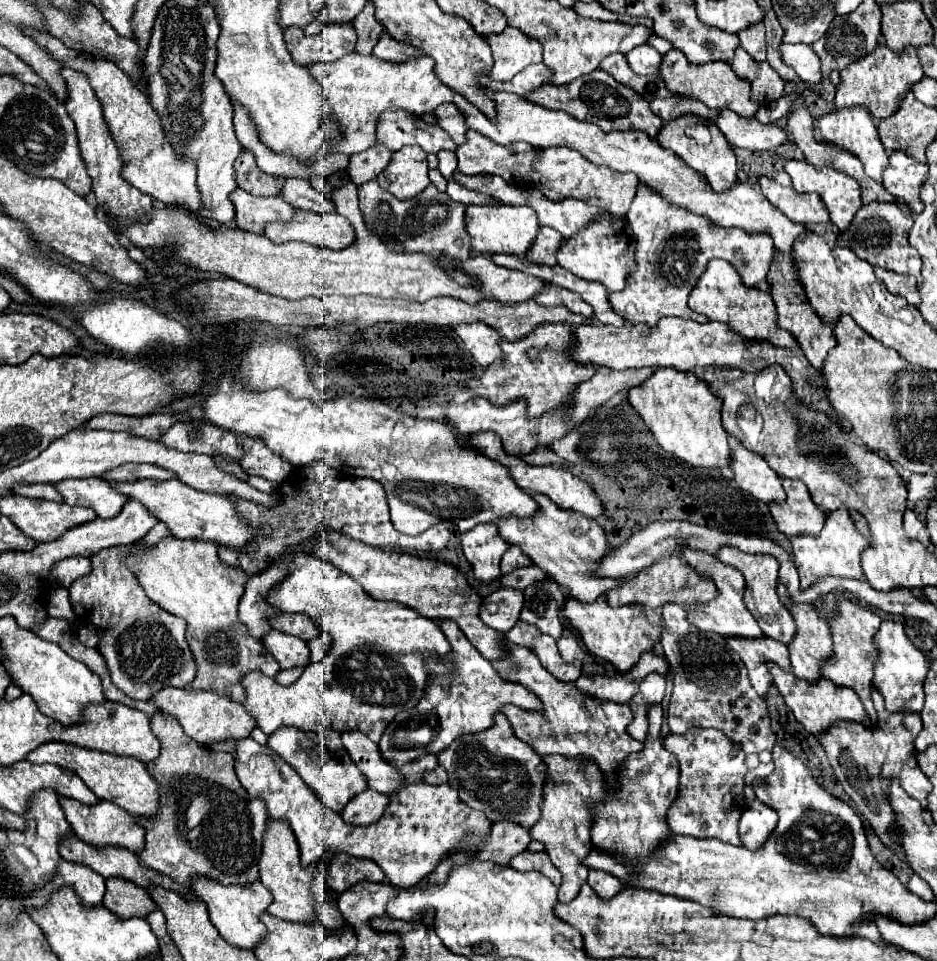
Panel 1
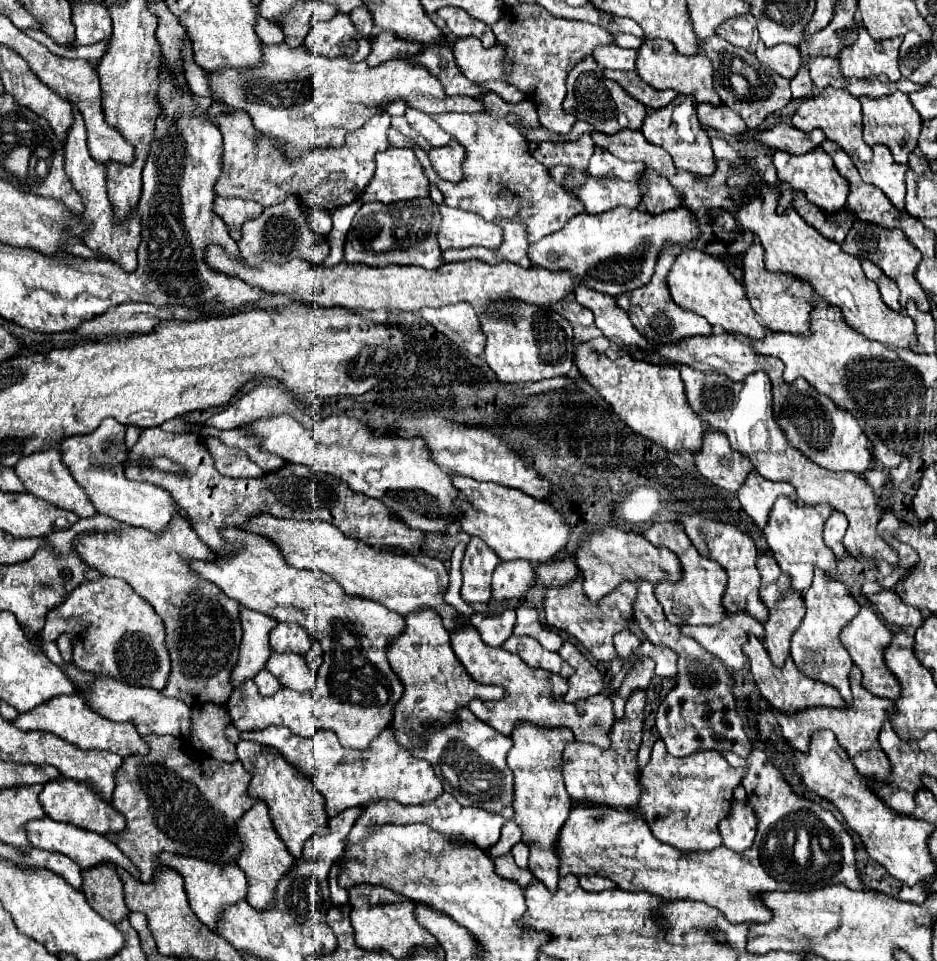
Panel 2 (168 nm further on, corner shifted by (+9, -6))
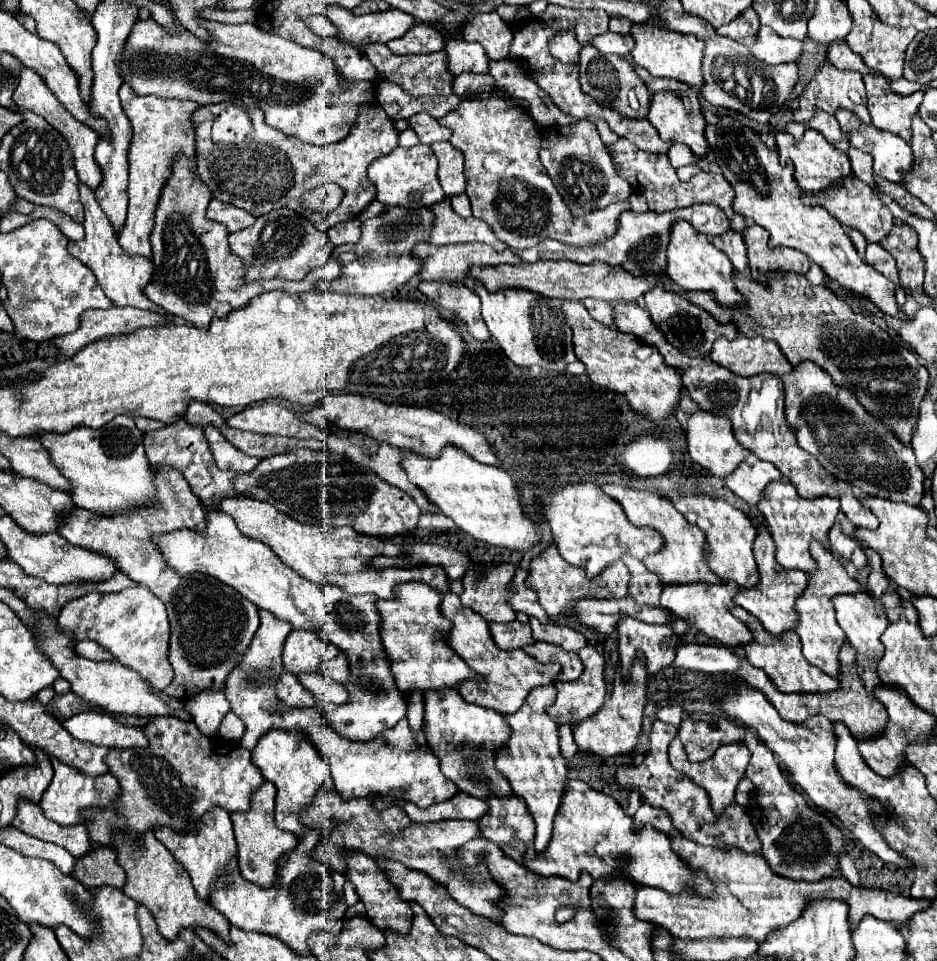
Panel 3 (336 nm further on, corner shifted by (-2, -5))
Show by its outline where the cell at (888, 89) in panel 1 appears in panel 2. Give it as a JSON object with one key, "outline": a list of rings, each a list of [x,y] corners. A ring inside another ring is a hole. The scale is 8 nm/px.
{"outline":[[[859,28],[859,38],[855,42],[855,46],[845,48],[839,56],[839,64],[841,64],[841,74],[845,78],[877,78],[879,74],[887,74],[889,80],[899,80],[901,72],[899,72],[899,46],[901,46],[903,38],[891,38],[891,40],[873,40],[865,28]]]}

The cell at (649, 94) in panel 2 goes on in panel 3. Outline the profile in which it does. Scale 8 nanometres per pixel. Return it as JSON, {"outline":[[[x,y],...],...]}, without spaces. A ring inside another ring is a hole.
{"outline":[[[636,65],[636,71],[642,77],[642,81],[646,83],[650,93],[656,93],[656,91],[688,91],[690,89],[690,85],[686,85],[682,81],[668,79],[668,77],[654,77],[654,75],[650,75],[646,69],[642,69],[638,65]]]}

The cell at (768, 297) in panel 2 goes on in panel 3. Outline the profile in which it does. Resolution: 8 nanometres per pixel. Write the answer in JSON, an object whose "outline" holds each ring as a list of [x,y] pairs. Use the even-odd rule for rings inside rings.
{"outline":[[[750,225],[742,233],[748,249],[748,265],[754,281],[764,281],[764,271],[796,271],[804,275],[810,267],[810,261],[800,251],[790,247],[768,247],[768,233],[760,225]]]}

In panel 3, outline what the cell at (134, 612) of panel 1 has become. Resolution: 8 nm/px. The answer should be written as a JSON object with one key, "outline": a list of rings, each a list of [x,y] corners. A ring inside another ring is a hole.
{"outline":[[[136,585],[120,593],[88,593],[80,599],[70,601],[58,617],[62,631],[74,633],[76,639],[96,641],[100,647],[108,649],[116,661],[124,667],[136,671],[154,689],[164,689],[172,681],[172,667],[168,663],[168,639],[170,625],[166,617],[164,603],[146,587]]]}

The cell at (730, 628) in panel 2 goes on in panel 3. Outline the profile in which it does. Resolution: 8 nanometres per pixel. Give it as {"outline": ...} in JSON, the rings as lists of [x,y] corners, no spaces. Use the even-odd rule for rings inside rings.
{"outline":[[[722,581],[722,583],[714,583],[714,585],[708,585],[708,583],[684,583],[684,585],[664,585],[662,587],[662,593],[660,593],[660,603],[664,607],[670,607],[670,611],[674,611],[678,617],[682,619],[690,619],[690,623],[706,633],[708,637],[712,639],[718,639],[720,643],[724,643],[726,647],[738,647],[738,645],[744,645],[752,639],[752,635],[748,633],[748,627],[738,621],[730,611],[728,607],[734,605],[732,597],[736,595],[736,589],[738,585],[734,585],[732,581]]]}

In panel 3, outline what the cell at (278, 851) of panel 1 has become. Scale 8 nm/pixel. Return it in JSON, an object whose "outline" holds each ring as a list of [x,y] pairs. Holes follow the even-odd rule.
{"outline":[[[264,781],[252,795],[250,809],[244,813],[230,813],[234,823],[234,837],[238,845],[238,865],[244,879],[260,885],[270,887],[276,879],[276,861],[286,853],[292,851],[298,843],[298,837],[294,833],[282,831],[274,825],[274,797],[276,787],[270,781]]]}

